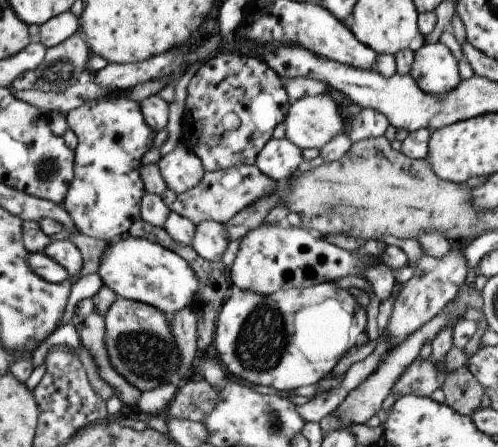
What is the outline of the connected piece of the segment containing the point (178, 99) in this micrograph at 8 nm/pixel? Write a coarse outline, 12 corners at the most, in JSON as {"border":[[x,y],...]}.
{"border":[[201,64],[188,66],[173,84],[173,101],[167,104],[167,138],[162,156],[174,148],[182,131],[186,87]]}

